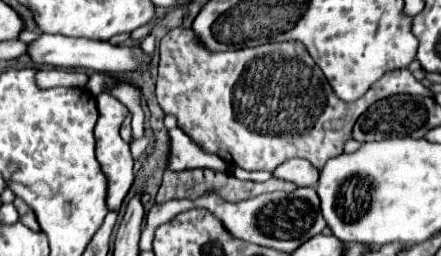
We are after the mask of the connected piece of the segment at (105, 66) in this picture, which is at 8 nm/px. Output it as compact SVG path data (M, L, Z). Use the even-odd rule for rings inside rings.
M39 35L35 41L27 43L27 57L37 65L51 65L51 67L81 67L81 69L93 69L99 73L125 73L143 69L149 65L151 57L141 51L137 45L133 47L117 47L109 41L93 41L93 39L73 39L63 35Z

